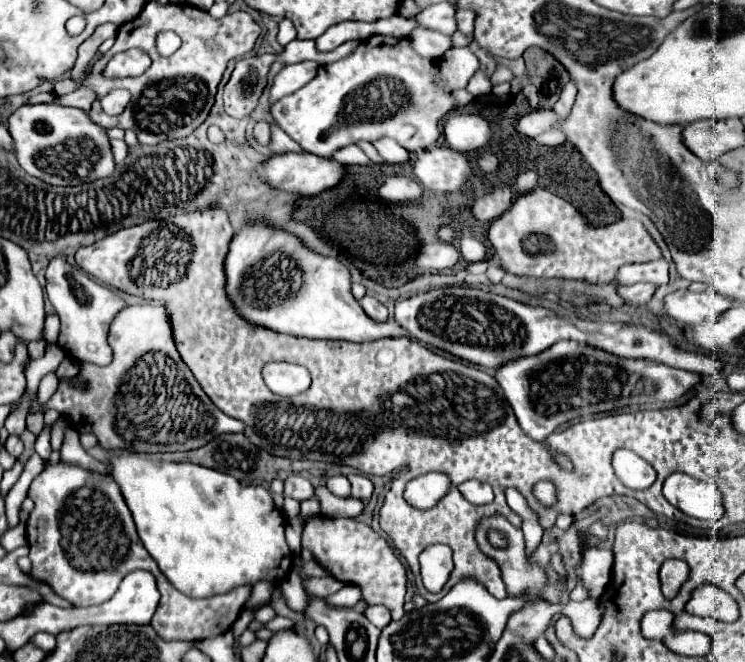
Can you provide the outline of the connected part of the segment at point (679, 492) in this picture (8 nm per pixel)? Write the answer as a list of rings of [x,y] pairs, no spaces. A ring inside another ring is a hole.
[[[671,473],[663,483],[663,495],[683,513],[700,520],[719,520],[724,511],[707,511],[707,489],[701,481],[695,481],[683,473]]]

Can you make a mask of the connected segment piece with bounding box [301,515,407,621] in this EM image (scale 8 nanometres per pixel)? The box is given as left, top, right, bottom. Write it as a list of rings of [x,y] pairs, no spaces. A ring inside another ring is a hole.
[[[313,515],[305,519],[303,525],[303,539],[301,547],[309,549],[315,561],[329,571],[331,577],[339,579],[341,583],[353,583],[363,591],[363,597],[369,605],[381,603],[389,607],[393,619],[401,619],[405,585],[407,585],[407,571],[399,557],[395,555],[393,547],[389,547],[387,539],[381,537],[373,527],[357,519],[329,519],[325,515]]]

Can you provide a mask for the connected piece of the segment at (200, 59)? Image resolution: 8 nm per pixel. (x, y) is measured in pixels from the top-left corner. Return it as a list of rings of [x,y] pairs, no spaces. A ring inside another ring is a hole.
[[[147,1],[141,15],[137,15],[137,19],[119,27],[115,45],[101,59],[93,63],[91,71],[81,83],[83,87],[91,87],[97,95],[91,107],[91,119],[95,123],[101,123],[103,127],[133,129],[137,131],[139,143],[145,143],[145,145],[157,145],[165,139],[181,139],[193,133],[205,121],[215,101],[217,85],[227,67],[227,61],[249,53],[259,33],[261,33],[261,27],[245,11],[235,11],[235,13],[227,13],[221,19],[213,19],[207,11],[201,11],[189,3],[159,5],[155,1]],[[167,29],[175,31],[181,37],[181,47],[171,57],[161,57],[155,49],[155,35]],[[133,47],[143,49],[151,57],[153,65],[149,67],[149,71],[145,71],[139,77],[105,79],[101,75],[105,63],[115,53],[127,51]],[[111,89],[129,89],[133,95],[127,109],[115,117],[109,117],[101,109],[101,97],[105,97]]]

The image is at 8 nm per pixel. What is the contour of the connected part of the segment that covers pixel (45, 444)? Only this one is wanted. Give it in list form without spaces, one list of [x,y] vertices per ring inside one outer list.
[[[43,429],[43,431],[37,436],[35,442],[35,452],[39,453],[45,461],[49,459],[51,455],[51,445],[50,445],[50,429]]]

